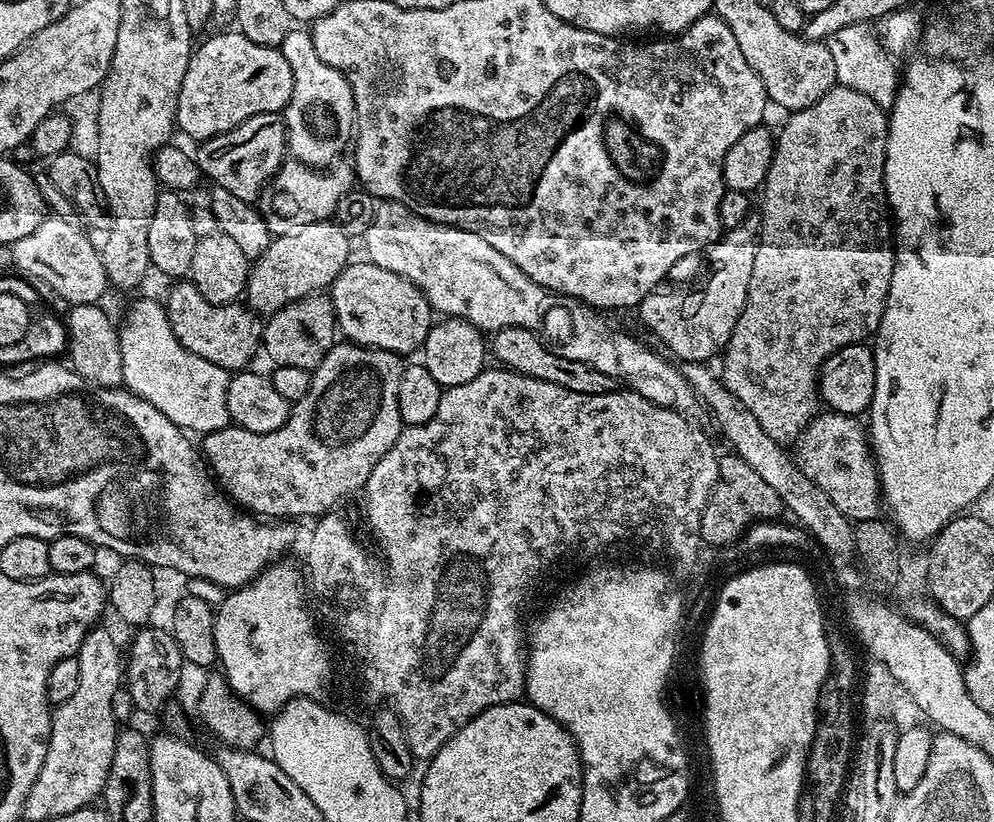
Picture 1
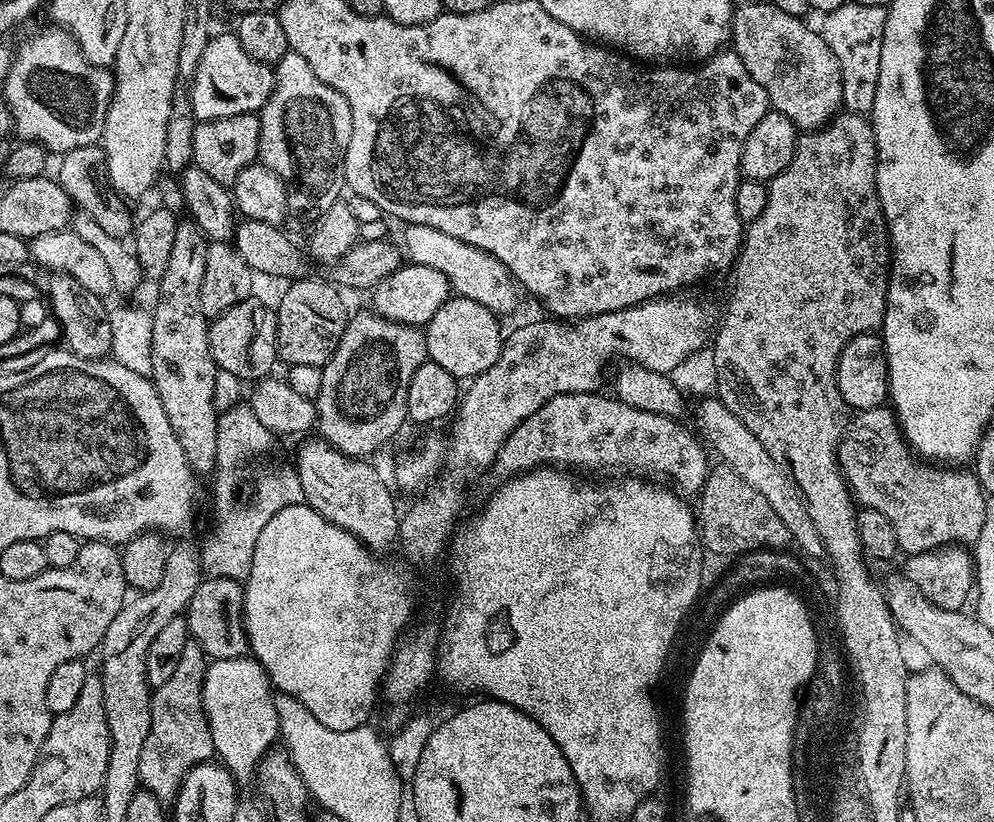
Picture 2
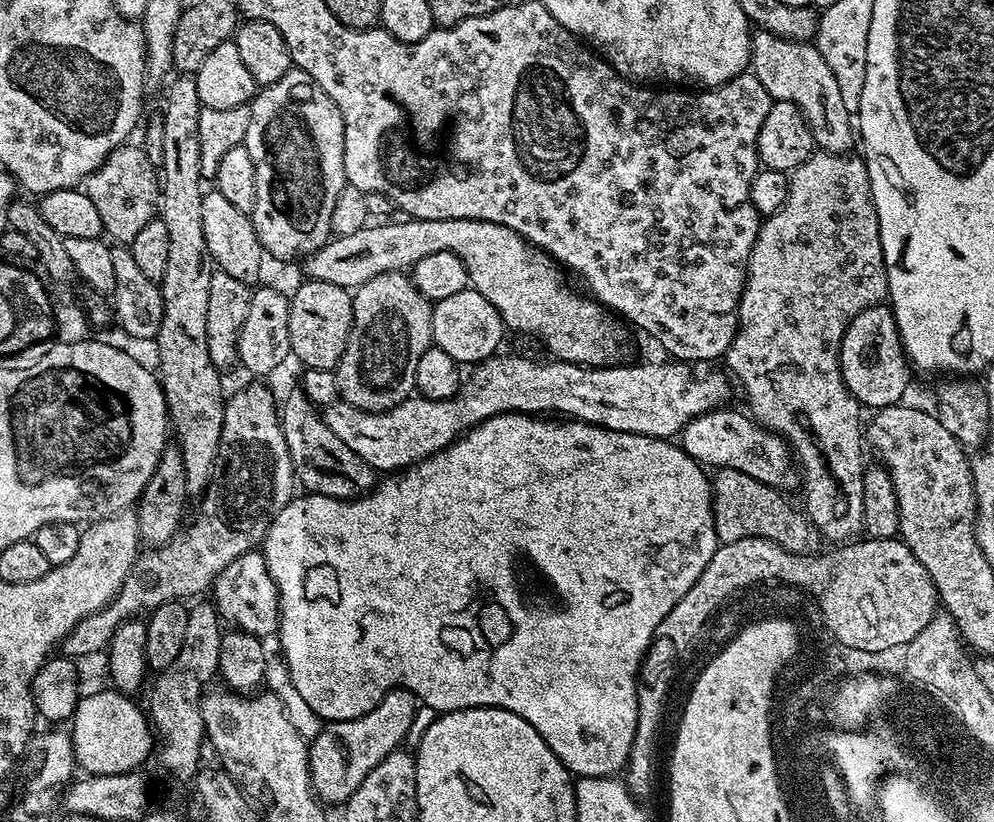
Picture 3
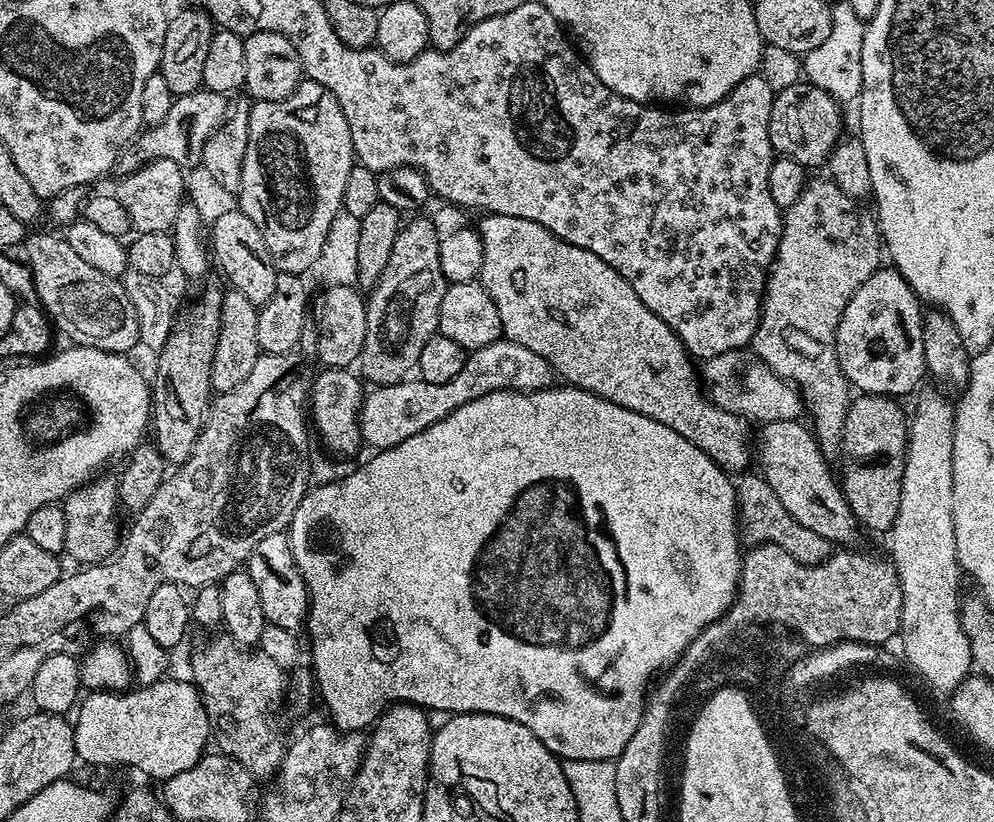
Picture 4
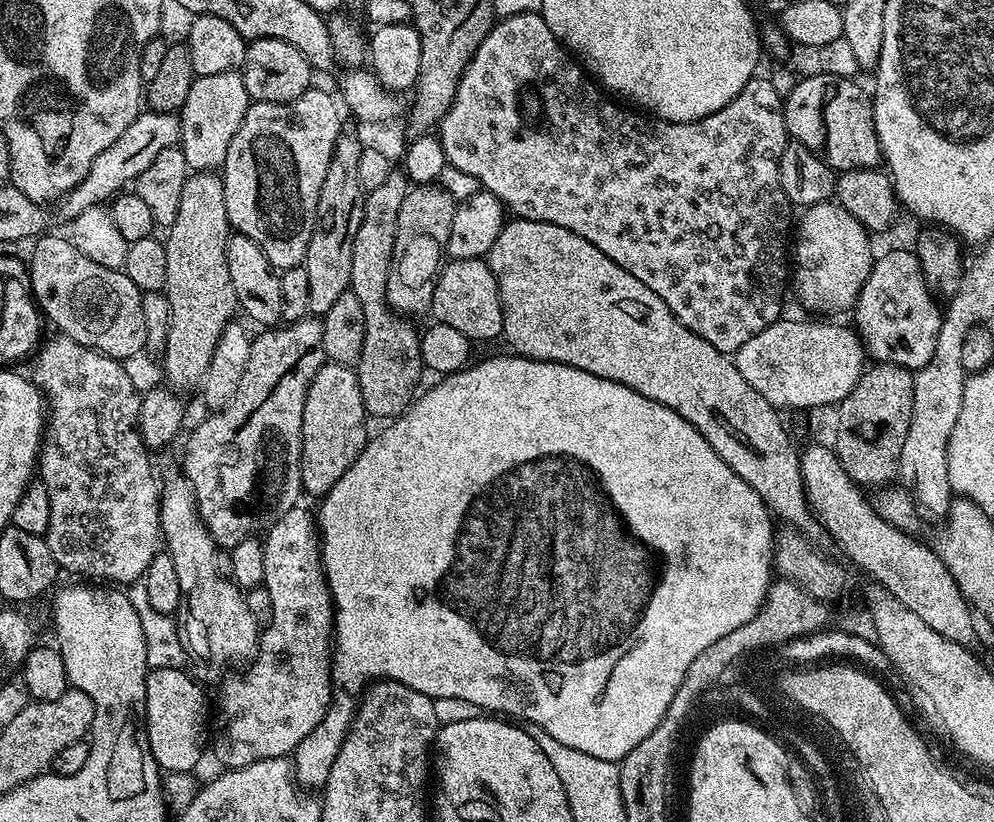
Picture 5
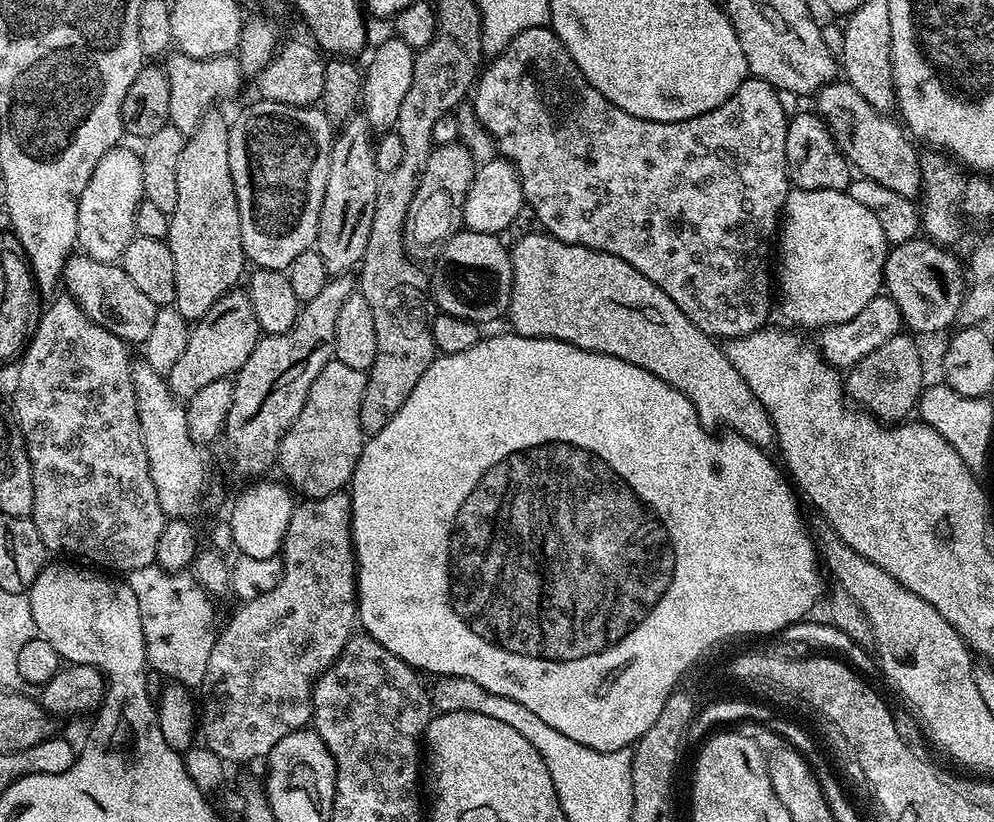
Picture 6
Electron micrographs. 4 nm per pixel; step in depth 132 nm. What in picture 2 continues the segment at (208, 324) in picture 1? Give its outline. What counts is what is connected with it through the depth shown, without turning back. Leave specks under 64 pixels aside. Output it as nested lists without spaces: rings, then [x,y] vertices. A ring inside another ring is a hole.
[[[251,298],[238,302],[209,323],[210,354],[217,369],[234,374],[241,382],[259,382],[278,364],[276,355],[276,313]]]

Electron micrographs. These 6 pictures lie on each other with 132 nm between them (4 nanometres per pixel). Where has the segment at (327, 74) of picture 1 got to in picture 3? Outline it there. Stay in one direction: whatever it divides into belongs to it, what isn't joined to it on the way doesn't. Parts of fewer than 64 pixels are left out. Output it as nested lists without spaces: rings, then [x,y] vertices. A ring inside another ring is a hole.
[[[298,67],[282,74],[278,82],[263,85],[248,104],[250,127],[246,129],[244,149],[254,162],[256,204],[250,213],[265,253],[279,260],[299,261],[327,244],[332,231],[334,202],[344,185],[344,119],[338,106]]]

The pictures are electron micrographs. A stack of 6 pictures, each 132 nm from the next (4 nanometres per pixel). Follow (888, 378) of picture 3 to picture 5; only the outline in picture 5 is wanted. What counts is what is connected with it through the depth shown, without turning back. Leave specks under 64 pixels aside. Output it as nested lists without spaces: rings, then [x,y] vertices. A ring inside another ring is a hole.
[[[896,248],[885,256],[877,255],[872,261],[872,269],[860,290],[854,307],[856,321],[854,327],[860,334],[865,353],[875,363],[893,364],[899,368],[915,370],[930,362],[930,354],[934,354],[934,346],[938,342],[938,330],[942,319],[941,309],[936,309],[937,301],[928,290],[928,283],[920,269],[920,260],[915,251]]]

